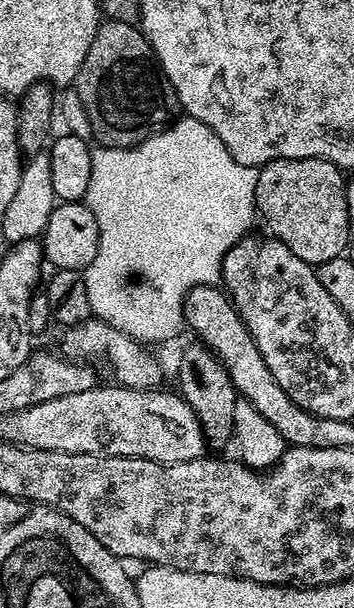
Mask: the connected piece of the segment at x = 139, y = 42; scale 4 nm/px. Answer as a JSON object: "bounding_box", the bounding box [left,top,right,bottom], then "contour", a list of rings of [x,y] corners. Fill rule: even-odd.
{"bounding_box":[76,21,176,147],"contour":[[[106,21],[99,26],[78,70],[76,90],[80,97],[80,105],[90,123],[93,138],[98,138],[97,142],[104,147],[134,147],[137,143],[142,143],[148,136],[162,130],[171,122],[170,110],[175,110],[176,107],[174,92],[171,91],[162,68],[158,66],[157,59],[154,58],[150,42],[132,23]]]}

